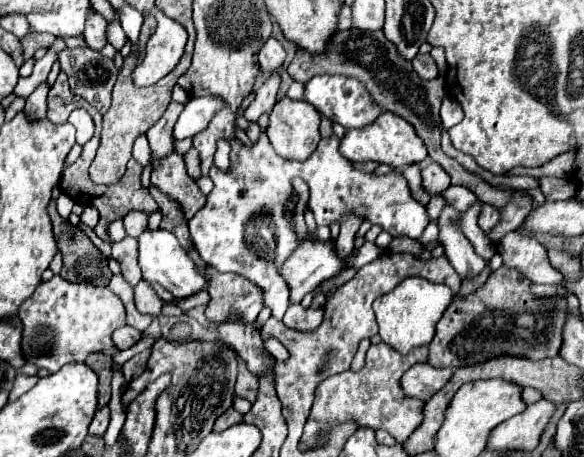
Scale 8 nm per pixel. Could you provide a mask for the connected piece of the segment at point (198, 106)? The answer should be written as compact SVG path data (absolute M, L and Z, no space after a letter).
M212 95L192 97L174 125L174 139L182 141L204 131L220 107L224 107L224 103Z

